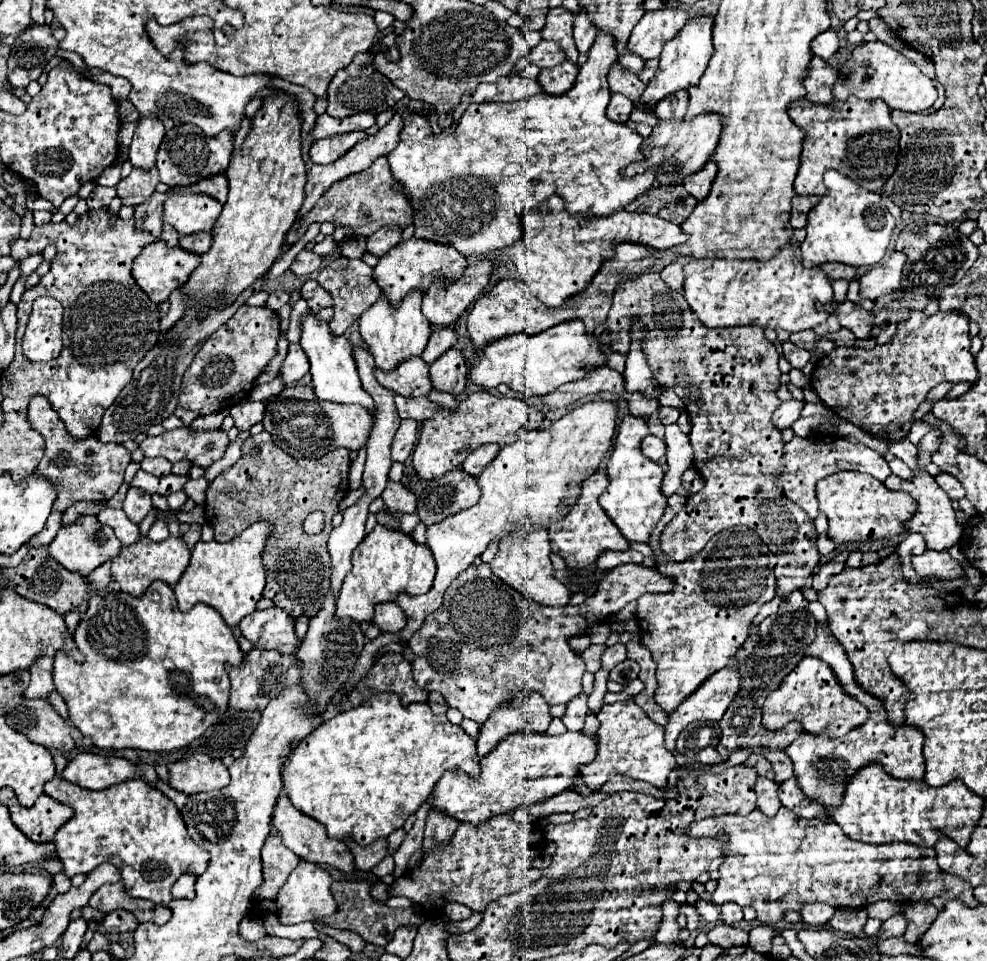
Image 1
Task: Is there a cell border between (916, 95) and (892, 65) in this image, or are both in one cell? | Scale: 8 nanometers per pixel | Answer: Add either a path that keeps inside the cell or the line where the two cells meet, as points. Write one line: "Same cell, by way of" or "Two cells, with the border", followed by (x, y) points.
Same cell, by way of (903, 79)

